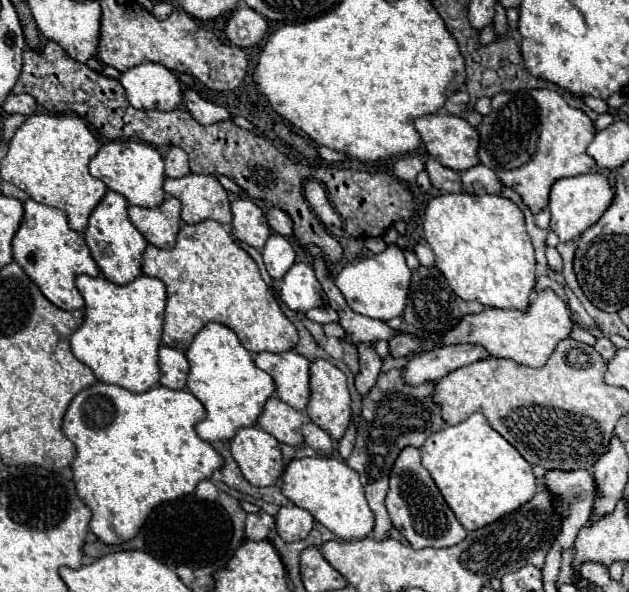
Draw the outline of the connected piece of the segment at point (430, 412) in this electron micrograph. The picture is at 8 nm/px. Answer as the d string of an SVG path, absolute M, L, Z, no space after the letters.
M393 368L389 372L381 372L377 384L363 396L363 408L357 424L357 442L351 456L347 458L347 466L357 470L361 476L369 508L375 514L373 536L377 540L387 538L387 532L391 530L391 518L385 508L391 464L405 446L421 448L431 434L445 426L441 418L441 406L433 402L435 384L437 382L423 382L419 386L409 386L403 380L403 370Z

